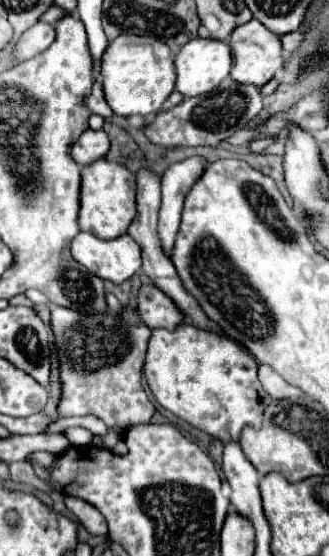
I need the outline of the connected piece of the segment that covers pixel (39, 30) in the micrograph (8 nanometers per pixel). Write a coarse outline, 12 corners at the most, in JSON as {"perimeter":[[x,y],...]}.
{"perimeter":[[36,22],[16,46],[24,62],[44,52],[56,38],[52,24]]}

